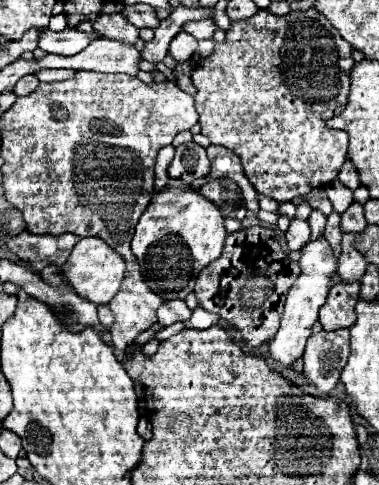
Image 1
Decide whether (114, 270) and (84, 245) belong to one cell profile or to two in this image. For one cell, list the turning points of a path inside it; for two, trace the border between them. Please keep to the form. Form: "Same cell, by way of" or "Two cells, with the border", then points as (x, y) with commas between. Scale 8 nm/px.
Same cell, by way of (107, 271), (77, 258)

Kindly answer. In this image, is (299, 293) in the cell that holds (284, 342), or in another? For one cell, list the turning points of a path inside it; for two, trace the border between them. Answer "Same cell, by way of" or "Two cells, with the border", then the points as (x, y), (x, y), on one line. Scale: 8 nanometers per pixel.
Same cell, by way of (295, 318)

